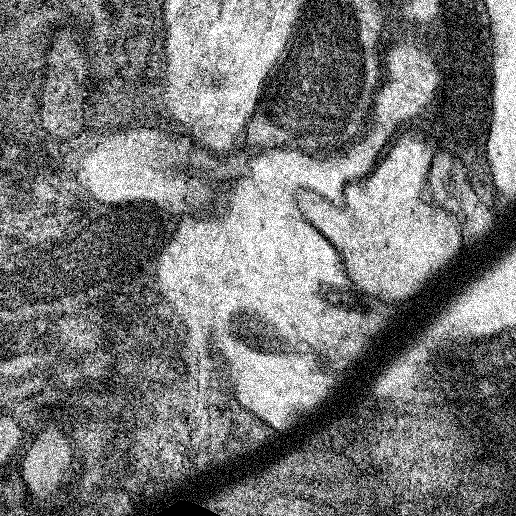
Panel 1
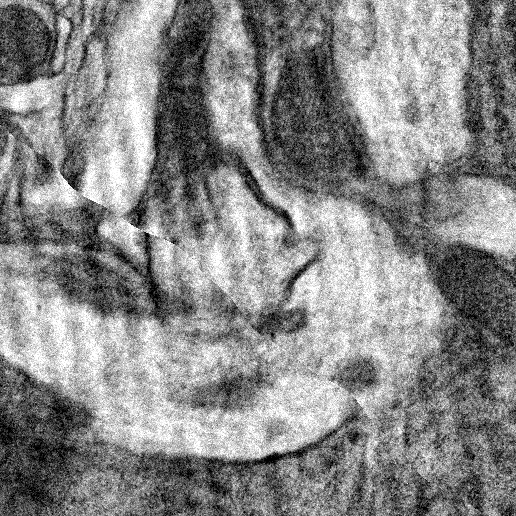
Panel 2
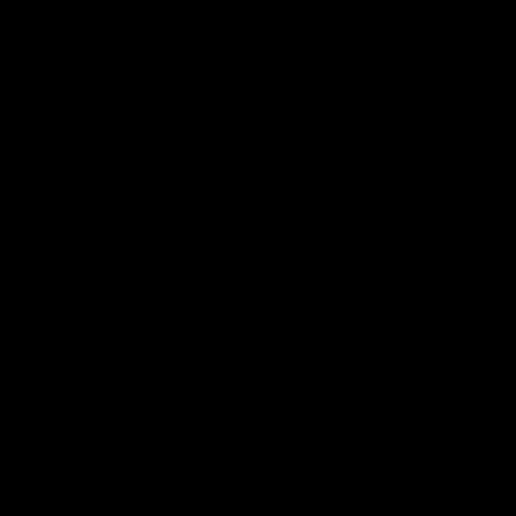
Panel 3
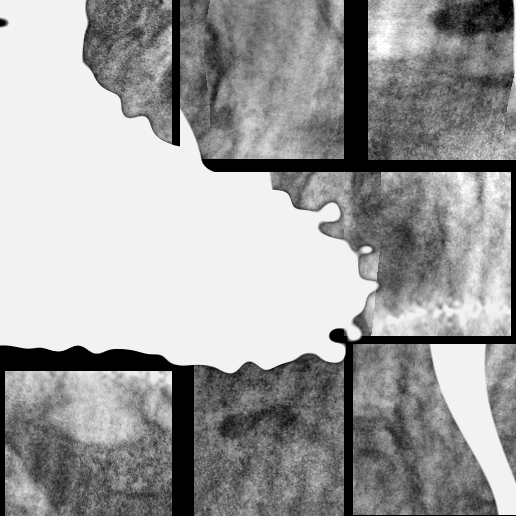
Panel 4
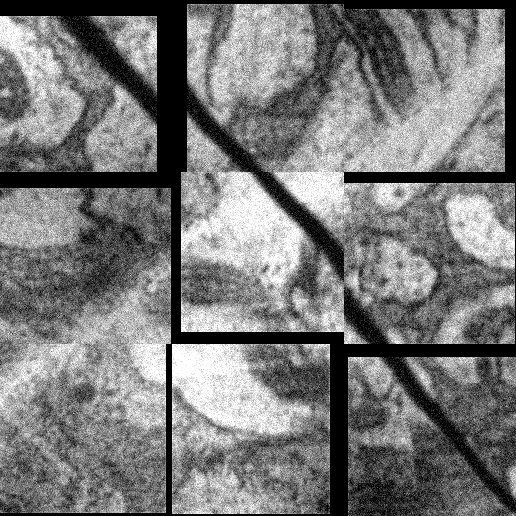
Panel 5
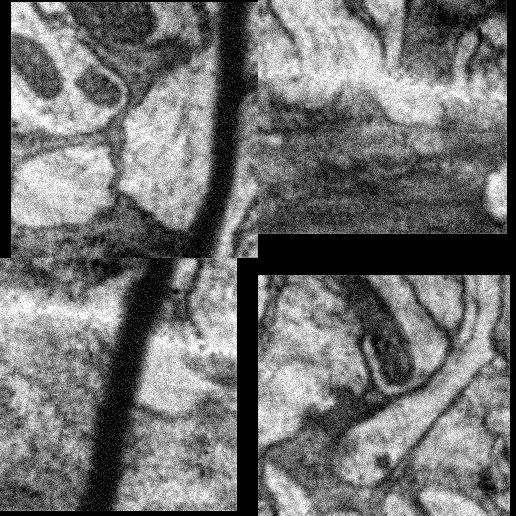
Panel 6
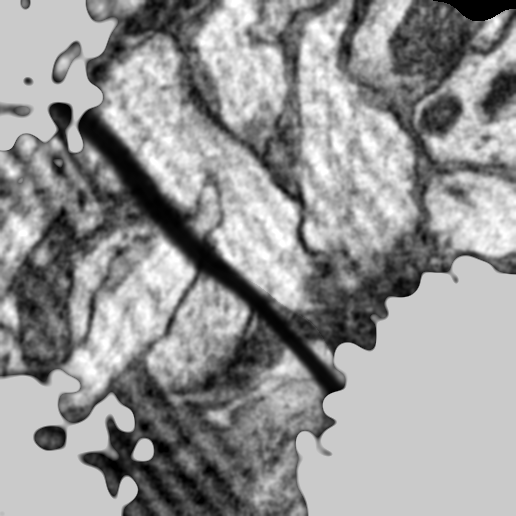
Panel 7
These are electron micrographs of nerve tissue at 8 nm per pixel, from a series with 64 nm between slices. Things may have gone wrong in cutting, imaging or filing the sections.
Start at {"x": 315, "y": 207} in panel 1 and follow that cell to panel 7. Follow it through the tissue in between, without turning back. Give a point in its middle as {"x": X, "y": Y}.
{"x": 211, "y": 320}

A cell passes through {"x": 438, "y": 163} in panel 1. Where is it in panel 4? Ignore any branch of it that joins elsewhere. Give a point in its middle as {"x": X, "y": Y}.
{"x": 377, "y": 391}

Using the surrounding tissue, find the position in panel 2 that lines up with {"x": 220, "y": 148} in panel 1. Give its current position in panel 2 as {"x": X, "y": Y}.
{"x": 397, "y": 180}

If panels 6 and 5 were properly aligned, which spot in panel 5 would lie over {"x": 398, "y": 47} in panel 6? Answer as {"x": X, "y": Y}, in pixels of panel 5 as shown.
{"x": 422, "y": 338}

